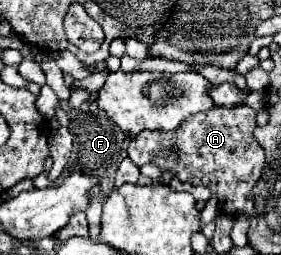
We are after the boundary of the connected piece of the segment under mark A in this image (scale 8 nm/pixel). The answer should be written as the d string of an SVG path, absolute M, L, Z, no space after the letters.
M215 106L207 114L201 112L191 117L187 118L187 122L183 122L183 126L179 126L179 130L169 130L167 134L163 134L163 130L143 130L143 134L137 134L131 140L129 150L127 150L133 164L137 166L155 164L161 170L171 170L175 176L179 176L181 182L207 186L215 196L229 202L231 208L235 206L235 202L253 202L251 190L257 184L261 170L265 166L265 152L259 146L259 142L253 138L253 130L257 126L255 110L247 106L237 106L231 109Z

